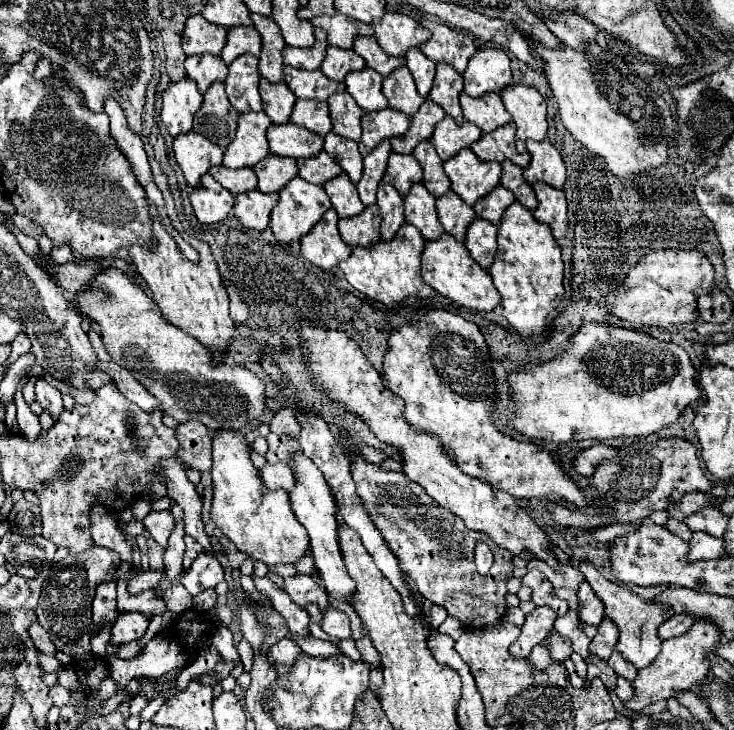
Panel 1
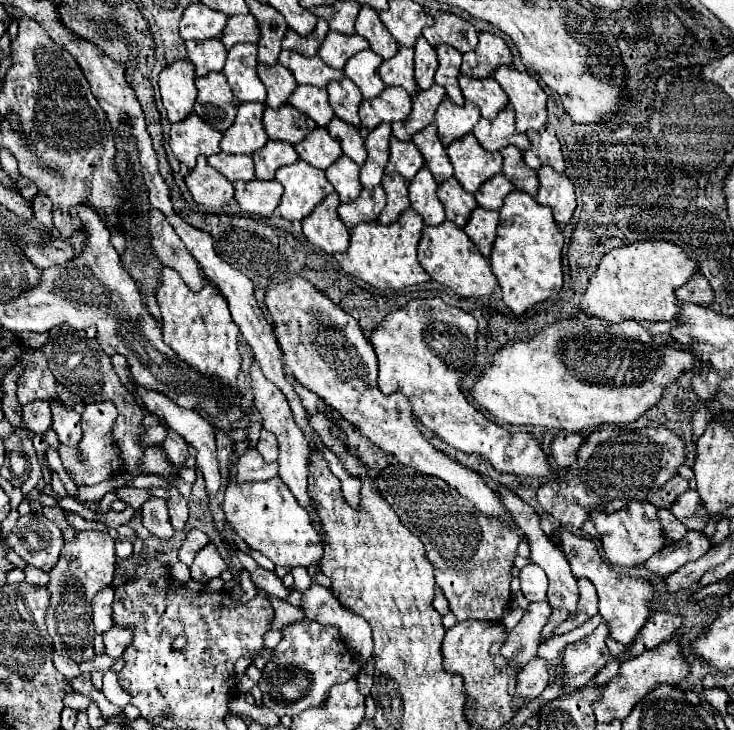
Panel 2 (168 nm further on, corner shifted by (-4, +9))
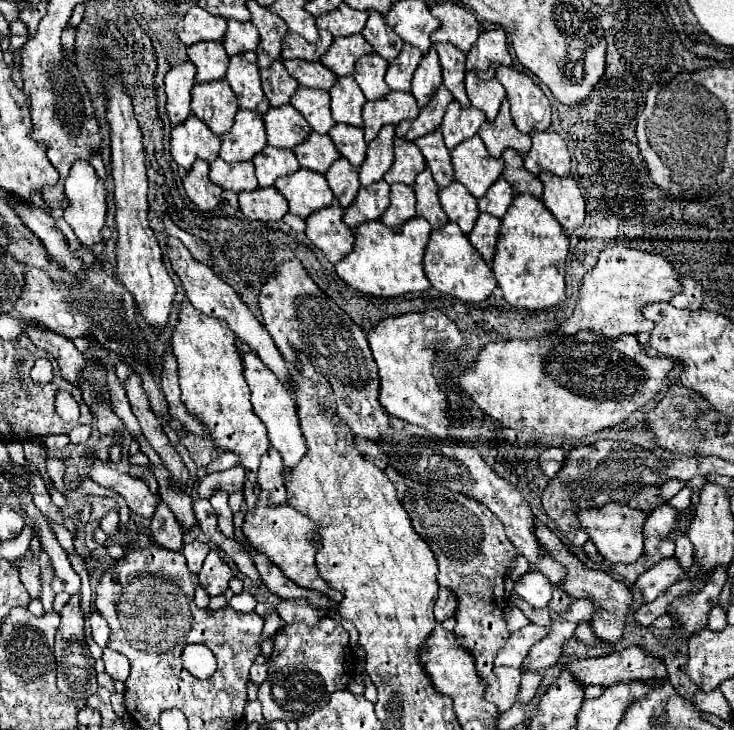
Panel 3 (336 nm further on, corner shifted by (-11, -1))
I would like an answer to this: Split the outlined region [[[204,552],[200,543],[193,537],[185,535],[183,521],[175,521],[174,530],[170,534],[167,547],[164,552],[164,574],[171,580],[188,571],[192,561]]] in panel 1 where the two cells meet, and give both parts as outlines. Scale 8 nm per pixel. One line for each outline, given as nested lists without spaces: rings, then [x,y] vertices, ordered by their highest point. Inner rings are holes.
[[[175,521],[164,552],[164,574],[171,580],[183,574],[182,561],[185,555],[185,526],[183,521]]]
[[[189,535],[184,536],[185,543],[185,555],[182,561],[183,572],[188,571],[190,564],[192,561],[197,559],[198,555],[204,552],[204,548],[201,547],[200,543],[195,541],[193,537],[189,537]]]

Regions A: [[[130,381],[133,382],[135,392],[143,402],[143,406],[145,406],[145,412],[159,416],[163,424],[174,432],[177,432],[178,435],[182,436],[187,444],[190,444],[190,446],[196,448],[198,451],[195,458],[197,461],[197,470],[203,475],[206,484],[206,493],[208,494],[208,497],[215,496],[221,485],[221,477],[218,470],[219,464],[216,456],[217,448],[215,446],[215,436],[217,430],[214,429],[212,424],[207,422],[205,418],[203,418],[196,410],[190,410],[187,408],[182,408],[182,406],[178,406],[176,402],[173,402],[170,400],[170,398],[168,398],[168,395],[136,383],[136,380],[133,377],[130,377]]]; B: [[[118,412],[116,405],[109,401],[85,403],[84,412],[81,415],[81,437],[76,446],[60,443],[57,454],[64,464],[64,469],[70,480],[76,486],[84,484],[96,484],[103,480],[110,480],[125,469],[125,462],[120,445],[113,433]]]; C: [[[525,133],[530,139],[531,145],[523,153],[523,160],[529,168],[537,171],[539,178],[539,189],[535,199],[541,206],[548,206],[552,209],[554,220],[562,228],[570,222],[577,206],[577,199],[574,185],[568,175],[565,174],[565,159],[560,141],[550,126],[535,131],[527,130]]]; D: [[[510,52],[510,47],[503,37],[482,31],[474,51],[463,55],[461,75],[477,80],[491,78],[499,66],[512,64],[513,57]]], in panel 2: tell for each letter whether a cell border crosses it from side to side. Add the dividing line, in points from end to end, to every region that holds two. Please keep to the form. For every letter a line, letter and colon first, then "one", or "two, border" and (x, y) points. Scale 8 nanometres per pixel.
A: one
B: one
C: two, border (536, 170), (542, 165), (547, 165), (558, 172), (564, 173)
D: one

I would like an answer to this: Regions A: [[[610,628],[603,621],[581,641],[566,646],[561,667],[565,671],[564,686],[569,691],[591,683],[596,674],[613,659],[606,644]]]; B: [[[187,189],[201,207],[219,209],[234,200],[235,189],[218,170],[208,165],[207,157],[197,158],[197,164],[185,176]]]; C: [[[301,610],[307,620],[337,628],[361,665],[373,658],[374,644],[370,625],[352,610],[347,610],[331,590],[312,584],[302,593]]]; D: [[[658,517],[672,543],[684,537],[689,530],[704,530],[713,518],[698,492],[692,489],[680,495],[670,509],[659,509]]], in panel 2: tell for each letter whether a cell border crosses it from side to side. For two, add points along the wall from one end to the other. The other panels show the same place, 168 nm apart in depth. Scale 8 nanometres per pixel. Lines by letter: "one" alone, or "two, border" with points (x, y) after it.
A: one
B: one
C: one
D: two, border (670, 509), (678, 519), (689, 529)

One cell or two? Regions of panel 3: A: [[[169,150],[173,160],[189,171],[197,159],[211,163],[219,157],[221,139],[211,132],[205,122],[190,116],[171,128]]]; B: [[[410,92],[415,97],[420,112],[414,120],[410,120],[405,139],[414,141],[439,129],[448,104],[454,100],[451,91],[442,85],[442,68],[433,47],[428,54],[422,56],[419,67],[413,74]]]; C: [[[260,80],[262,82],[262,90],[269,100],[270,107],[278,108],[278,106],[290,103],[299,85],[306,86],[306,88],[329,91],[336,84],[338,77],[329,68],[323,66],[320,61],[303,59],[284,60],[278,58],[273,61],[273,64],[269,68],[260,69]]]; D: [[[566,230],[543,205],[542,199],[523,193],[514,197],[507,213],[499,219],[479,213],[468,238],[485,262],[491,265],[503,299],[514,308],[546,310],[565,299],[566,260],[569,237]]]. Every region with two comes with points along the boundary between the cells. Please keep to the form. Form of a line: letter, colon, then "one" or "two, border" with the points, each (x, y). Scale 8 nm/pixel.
A: one
B: two, border (441, 84), (430, 97), (420, 109)
C: two, border (284, 60), (284, 67), (300, 84)
D: two, border (501, 219), (496, 242), (491, 265)

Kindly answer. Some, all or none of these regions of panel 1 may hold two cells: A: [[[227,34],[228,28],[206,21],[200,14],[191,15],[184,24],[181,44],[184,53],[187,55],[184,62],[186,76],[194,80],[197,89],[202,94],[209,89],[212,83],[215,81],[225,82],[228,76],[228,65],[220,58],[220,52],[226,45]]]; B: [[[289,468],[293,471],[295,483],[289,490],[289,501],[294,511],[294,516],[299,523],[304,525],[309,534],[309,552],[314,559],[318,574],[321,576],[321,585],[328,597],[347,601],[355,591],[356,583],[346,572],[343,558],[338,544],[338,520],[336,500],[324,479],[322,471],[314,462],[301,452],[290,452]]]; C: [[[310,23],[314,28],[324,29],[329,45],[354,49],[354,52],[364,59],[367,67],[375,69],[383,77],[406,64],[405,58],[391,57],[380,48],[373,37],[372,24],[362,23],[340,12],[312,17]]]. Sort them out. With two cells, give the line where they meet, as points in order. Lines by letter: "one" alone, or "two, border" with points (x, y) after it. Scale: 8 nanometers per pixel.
A: two, border (187, 56), (203, 52), (219, 56)
B: one
C: two, border (372, 36), (360, 34), (352, 43), (351, 48)

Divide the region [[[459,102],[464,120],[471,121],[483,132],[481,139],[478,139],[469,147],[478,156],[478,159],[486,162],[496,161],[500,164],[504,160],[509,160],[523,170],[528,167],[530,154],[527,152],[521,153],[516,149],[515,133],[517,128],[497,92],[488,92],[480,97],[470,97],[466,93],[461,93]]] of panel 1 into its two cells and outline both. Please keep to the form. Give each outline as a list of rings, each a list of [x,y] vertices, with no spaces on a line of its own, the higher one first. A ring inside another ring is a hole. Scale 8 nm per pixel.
[[[488,92],[480,97],[461,93],[459,102],[464,120],[477,125],[483,133],[491,133],[497,127],[512,122],[497,92]]]
[[[514,122],[507,123],[491,133],[483,133],[481,139],[472,143],[469,148],[482,161],[496,161],[502,164],[504,160],[509,160],[524,170],[530,163],[530,154],[521,153],[516,149],[516,130]]]

